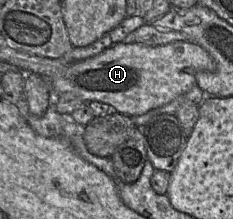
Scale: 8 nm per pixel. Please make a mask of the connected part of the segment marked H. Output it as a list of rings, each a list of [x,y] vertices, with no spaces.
[[[177,41],[160,46],[120,42],[94,57],[69,65],[63,75],[49,81],[56,94],[71,92],[86,103],[103,102],[132,117],[170,103],[197,84],[199,71],[215,69],[213,58],[194,42]]]

